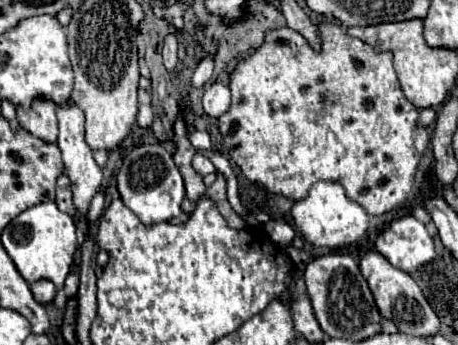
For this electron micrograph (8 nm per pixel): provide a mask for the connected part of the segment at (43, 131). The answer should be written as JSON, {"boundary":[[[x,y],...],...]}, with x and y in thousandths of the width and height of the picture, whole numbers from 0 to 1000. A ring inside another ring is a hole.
{"boundary":[[[76,284],[72,301],[55,313],[37,313],[37,348],[55,377],[63,377],[72,394],[120,412],[124,406],[124,342],[120,342],[120,301],[103,284]]]}

